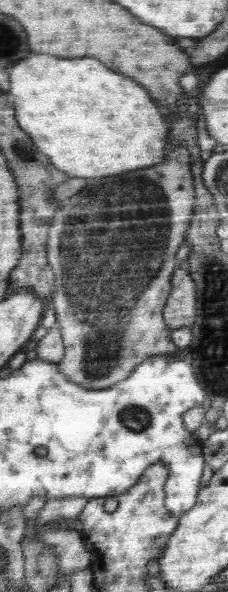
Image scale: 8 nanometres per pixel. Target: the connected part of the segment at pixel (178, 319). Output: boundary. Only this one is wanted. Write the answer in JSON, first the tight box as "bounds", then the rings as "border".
{"bounds":[162,269,198,331],"border":[[[179,269],[173,275],[173,289],[171,290],[171,303],[167,304],[167,311],[162,311],[167,315],[168,327],[170,331],[181,329],[181,325],[193,325],[195,321],[195,311],[198,311],[198,305],[195,305],[195,282],[194,278],[187,273],[187,269]]]}

